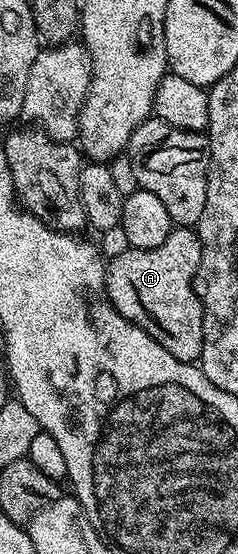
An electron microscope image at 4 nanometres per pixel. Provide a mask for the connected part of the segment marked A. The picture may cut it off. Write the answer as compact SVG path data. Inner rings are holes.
M175 226L164 245L156 249L129 249L106 263L106 292L110 304L148 337L155 339L172 357L185 363L202 358L204 317L202 302L194 290L202 246L194 227Z

